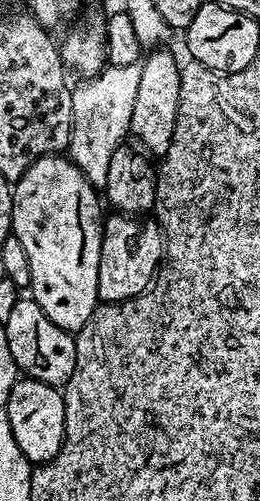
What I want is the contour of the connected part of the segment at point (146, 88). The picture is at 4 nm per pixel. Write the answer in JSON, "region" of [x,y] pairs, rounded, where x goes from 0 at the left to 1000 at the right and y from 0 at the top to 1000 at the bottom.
{"region":[[[604,94],[542,126],[542,160],[519,194],[500,238],[500,267],[519,269],[538,281],[538,291],[577,307],[619,313],[646,301],[650,285],[665,269],[665,253],[677,250],[681,214],[692,206],[696,178],[696,130],[681,126],[669,110],[642,94]]]}

